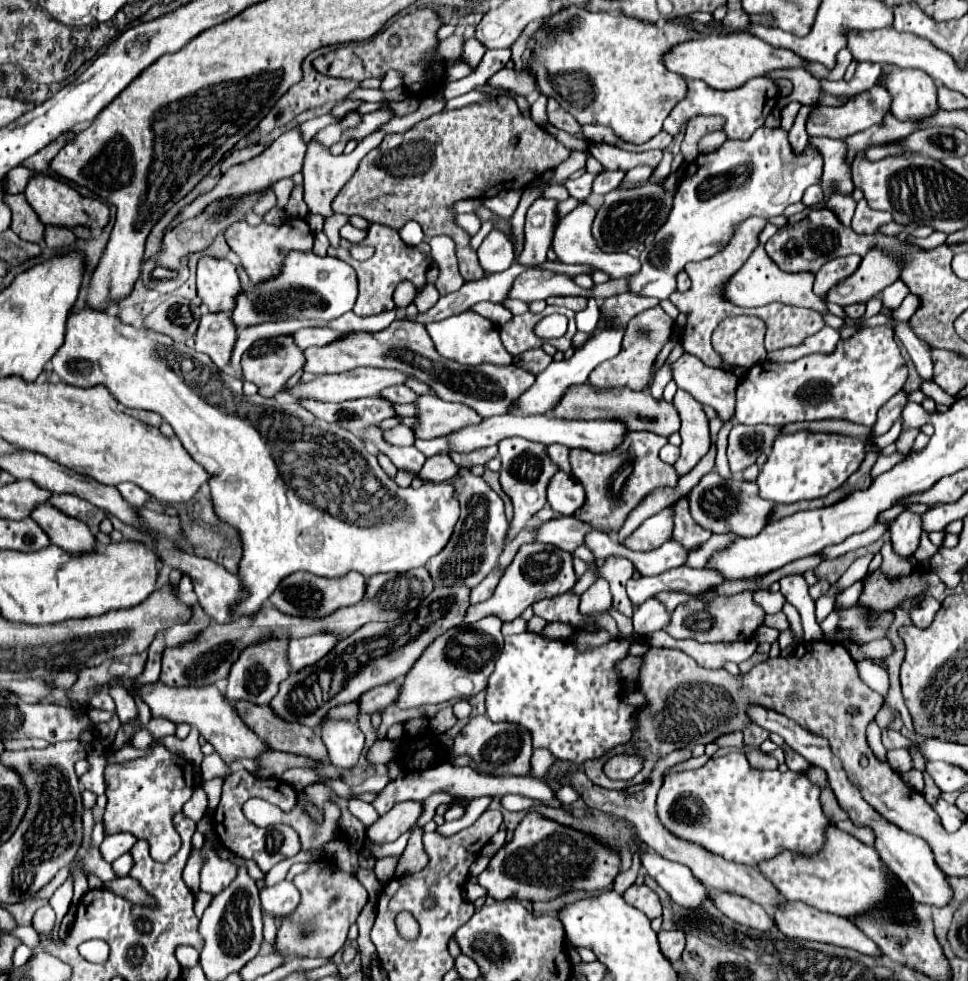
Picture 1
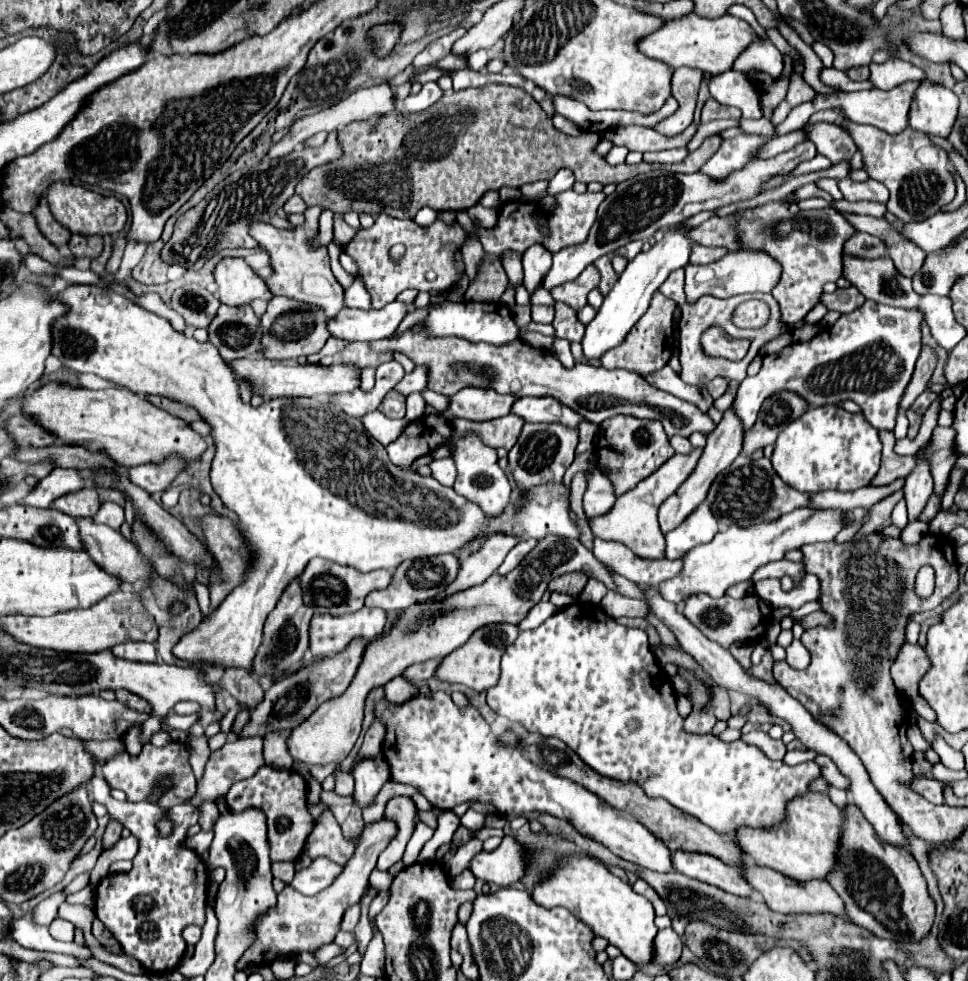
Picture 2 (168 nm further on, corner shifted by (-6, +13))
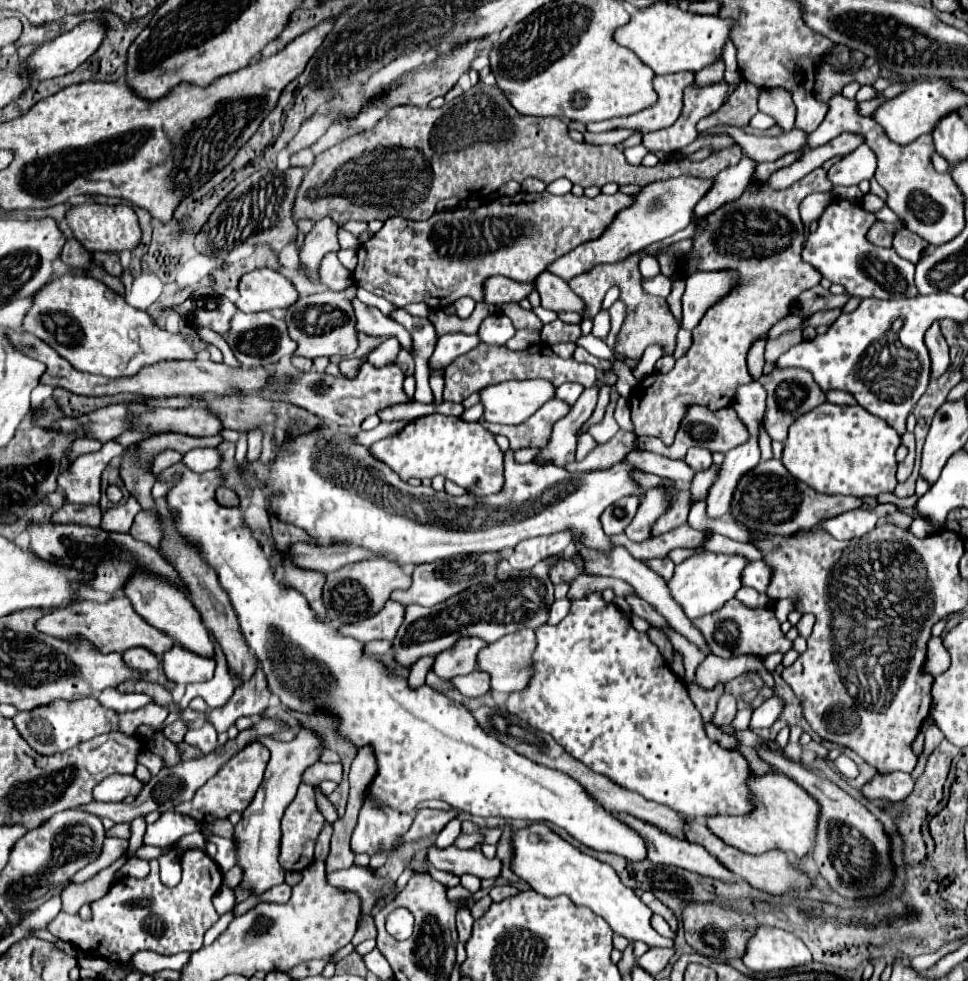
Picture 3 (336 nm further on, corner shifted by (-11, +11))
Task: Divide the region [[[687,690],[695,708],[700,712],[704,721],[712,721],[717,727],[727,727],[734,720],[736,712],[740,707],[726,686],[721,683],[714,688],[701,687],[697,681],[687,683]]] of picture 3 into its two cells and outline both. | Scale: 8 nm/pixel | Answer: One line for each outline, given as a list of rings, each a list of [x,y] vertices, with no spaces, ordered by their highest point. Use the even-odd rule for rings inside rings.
[[[697,681],[687,683],[687,690],[695,708],[700,712],[704,721],[710,721],[711,715],[716,709],[716,701],[722,693],[728,692],[726,686],[721,683],[714,686],[714,688],[706,689],[701,687]]]
[[[729,691],[722,693],[716,701],[716,709],[711,715],[711,721],[717,727],[724,728],[730,725],[740,707],[740,704],[737,705],[737,700],[729,695]]]

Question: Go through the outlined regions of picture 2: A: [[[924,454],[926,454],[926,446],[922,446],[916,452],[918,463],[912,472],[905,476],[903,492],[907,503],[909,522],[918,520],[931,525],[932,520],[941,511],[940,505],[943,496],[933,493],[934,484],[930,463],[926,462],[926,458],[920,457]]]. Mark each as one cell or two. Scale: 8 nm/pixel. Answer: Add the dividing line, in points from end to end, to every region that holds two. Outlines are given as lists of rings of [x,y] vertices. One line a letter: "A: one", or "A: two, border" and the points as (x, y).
A: two, border (932, 492), (923, 505), (923, 510), (916, 517), (917, 519)

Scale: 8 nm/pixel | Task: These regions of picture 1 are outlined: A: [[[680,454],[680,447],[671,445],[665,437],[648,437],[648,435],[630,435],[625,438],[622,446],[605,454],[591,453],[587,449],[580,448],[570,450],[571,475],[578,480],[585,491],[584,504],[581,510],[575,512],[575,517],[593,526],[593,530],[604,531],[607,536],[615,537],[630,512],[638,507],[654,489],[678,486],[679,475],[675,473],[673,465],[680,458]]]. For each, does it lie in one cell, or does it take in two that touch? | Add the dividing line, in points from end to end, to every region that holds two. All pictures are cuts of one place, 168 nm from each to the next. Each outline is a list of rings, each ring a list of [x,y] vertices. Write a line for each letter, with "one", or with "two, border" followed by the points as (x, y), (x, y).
A: two, border (668, 443), (658, 452), (658, 455), (661, 460), (672, 466)

